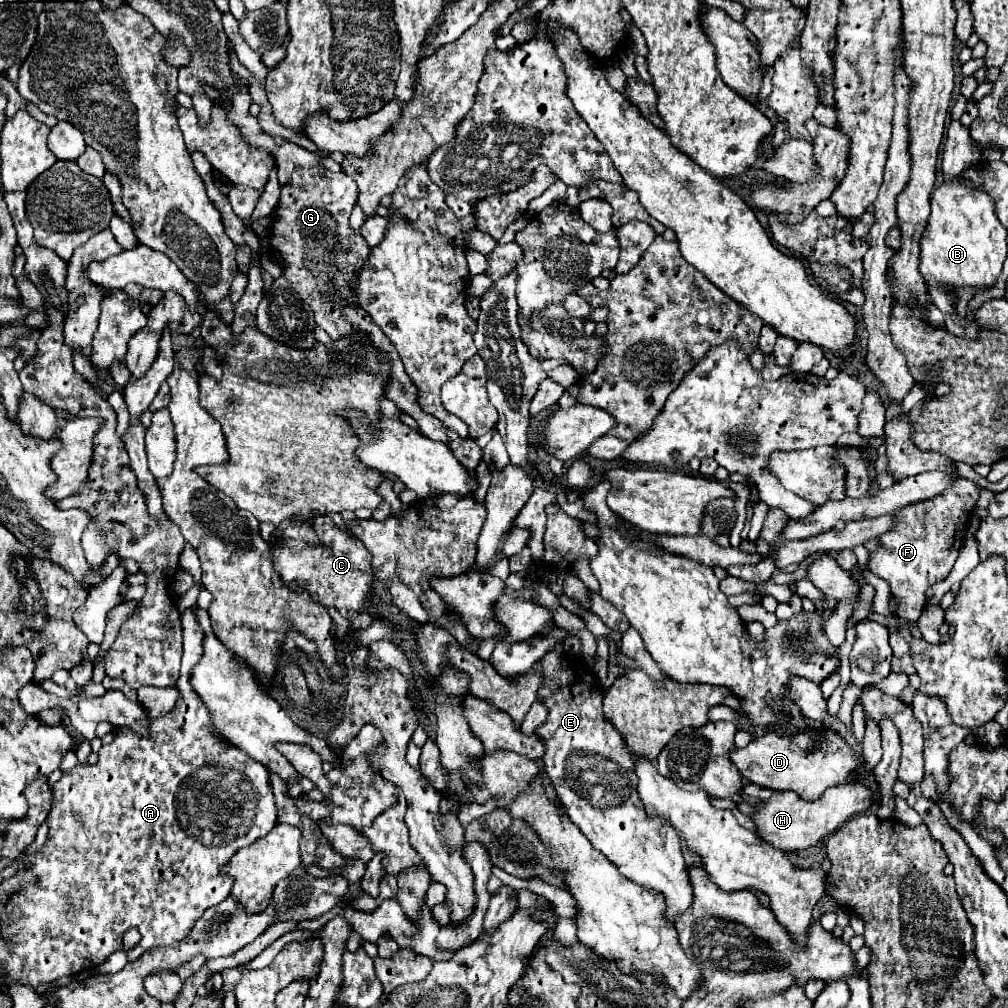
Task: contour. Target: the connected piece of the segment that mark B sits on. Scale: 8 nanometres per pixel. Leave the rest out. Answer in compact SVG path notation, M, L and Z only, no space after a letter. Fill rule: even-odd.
M957 175L951 183L941 181L935 185L931 193L931 215L929 221L921 233L919 239L919 271L925 277L929 285L929 297L939 307L939 311L951 319L959 319L955 311L955 301L943 293L943 285L951 285L957 291L965 285L971 285L975 289L989 289L997 283L997 277L1001 275L1003 261L1007 259L1007 229L997 221L993 199L983 191L973 191L961 183L961 175Z

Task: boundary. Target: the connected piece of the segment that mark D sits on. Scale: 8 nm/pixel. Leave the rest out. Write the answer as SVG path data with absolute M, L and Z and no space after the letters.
M807 729L797 737L781 737L767 731L755 737L745 749L733 749L729 759L741 771L741 777L773 791L793 791L805 801L815 801L827 787L845 783L851 773L861 765L861 757L855 755L843 739L827 729Z

